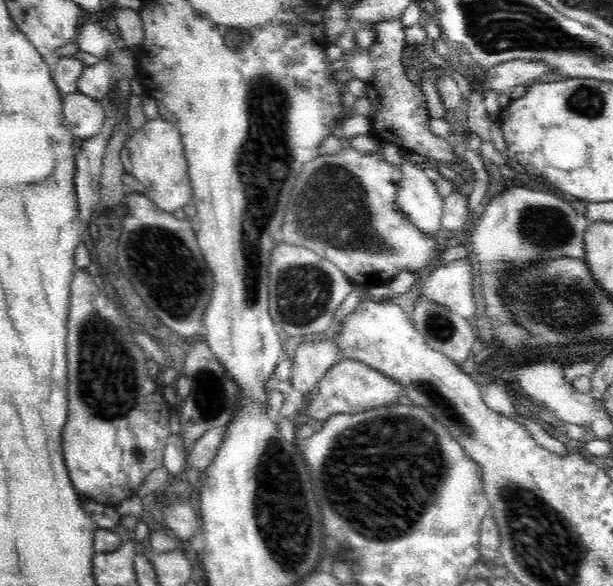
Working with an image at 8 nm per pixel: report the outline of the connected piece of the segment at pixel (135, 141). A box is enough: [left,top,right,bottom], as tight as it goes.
[125,116,193,212]

